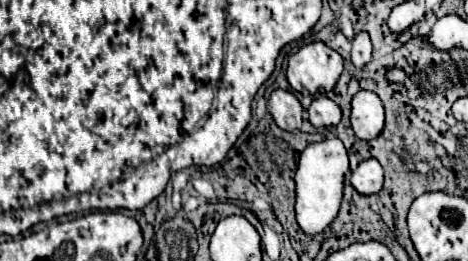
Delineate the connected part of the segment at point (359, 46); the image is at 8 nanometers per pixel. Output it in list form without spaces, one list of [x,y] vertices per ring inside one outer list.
[[[359,33],[355,39],[353,39],[353,49],[351,49],[351,61],[355,67],[363,67],[371,61],[371,39],[367,33]]]

